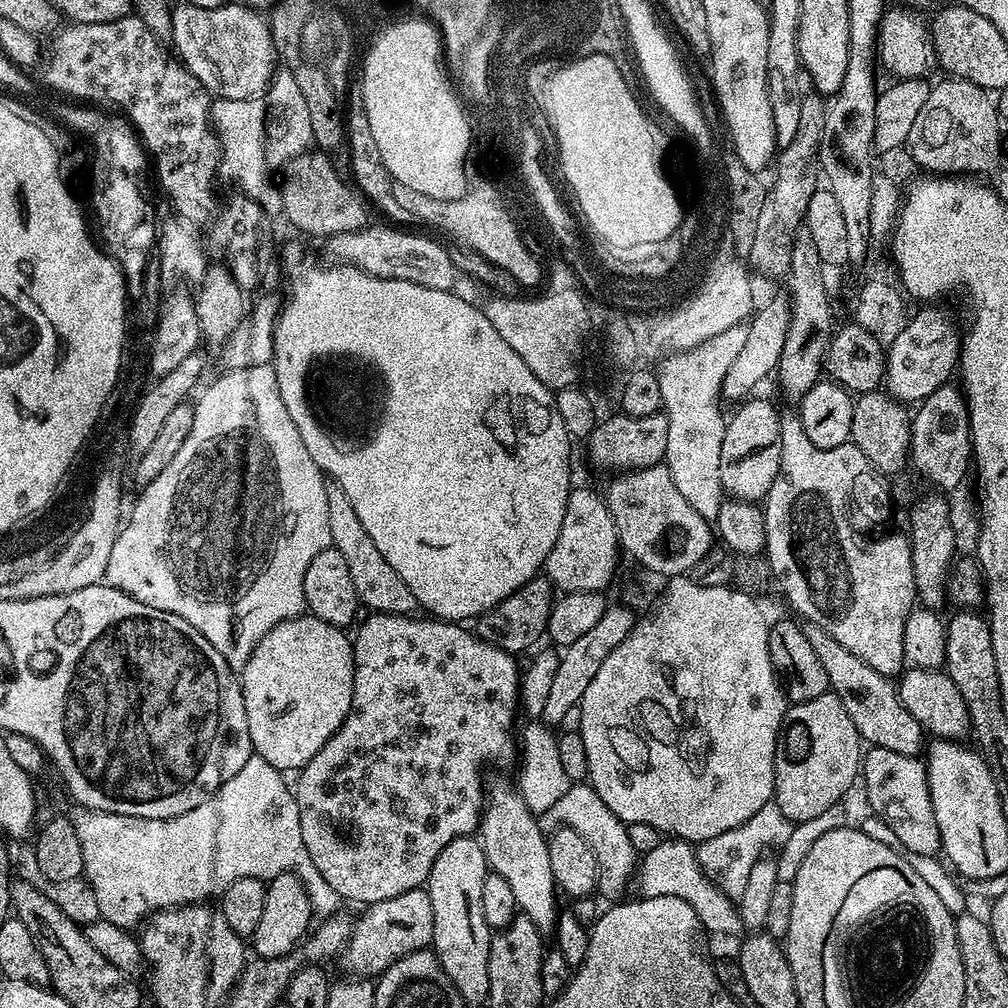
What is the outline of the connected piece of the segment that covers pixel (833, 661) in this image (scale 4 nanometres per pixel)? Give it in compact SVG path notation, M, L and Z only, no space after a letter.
M801 619L799 625L802 634L810 638L810 646L814 654L818 654L822 670L826 670L829 689L842 698L842 706L846 706L846 714L850 714L861 741L874 748L894 750L897 754L919 755L926 742L926 733L914 714L902 706L893 681L862 662L858 654L850 654L850 650L846 650L838 638L830 638L830 634L826 634L818 622Z

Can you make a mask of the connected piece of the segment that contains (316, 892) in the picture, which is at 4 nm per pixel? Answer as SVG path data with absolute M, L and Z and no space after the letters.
M254 754L248 759L246 766L242 766L242 770L238 770L238 774L234 774L228 779L217 792L213 792L207 798L197 802L194 810L186 810L186 814L178 814L174 818L151 820L150 818L138 818L137 816L114 814L113 812L99 812L93 808L73 807L74 810L70 812L70 819L74 830L78 834L78 842L82 846L82 862L84 863L83 879L87 880L88 885L94 890L94 898L98 898L100 919L113 923L118 927L132 930L135 929L135 924L137 926L143 925L154 910L178 908L186 904L208 902L211 896L213 898L223 896L224 892L230 886L230 882L238 882L238 878L258 878L267 882L273 880L275 876L283 872L293 872L300 879L302 886L306 890L306 894L310 898L313 917L327 918L341 911L342 901L339 894L326 883L326 878L322 878L322 874L318 874L318 866L314 866L314 862L310 862L310 853L306 851L306 842L302 842L302 830L300 829L296 798L289 781L287 784L284 780L287 780L285 773L274 766L270 766L270 762L266 762L266 758Z

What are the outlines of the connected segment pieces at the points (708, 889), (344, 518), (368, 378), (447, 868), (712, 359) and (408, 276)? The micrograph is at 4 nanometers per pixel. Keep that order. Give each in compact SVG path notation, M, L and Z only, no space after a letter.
M661 839L658 846L639 859L634 882L638 884L641 891L639 893L643 897L678 897L689 902L707 933L710 931L728 936L741 931L739 909L701 870L697 864L695 849L688 841Z
M328 484L326 511L329 512L332 547L338 550L338 554L342 554L342 558L346 558L346 566L350 569L350 579L354 581L357 601L363 607L365 604L372 612L385 612L399 616L413 615L418 608L414 594L410 594L406 582L398 578L394 566L390 566L390 562L382 558L378 546L374 546L374 538L370 538L366 526L362 526L362 521L358 518L358 513L354 510L346 490L342 490L342 486Z
M316 352L316 356L312 356L312 360L308 360L308 368L304 368L304 404L308 404L308 412L312 412L312 420L316 420L316 428L320 428L320 432L324 432L324 436L328 436L328 440L332 440L335 448L340 448L340 452L347 449L358 449L367 446L372 441L374 430L379 427L382 422L382 414L384 413L384 402L388 395L388 380L384 373L378 367L373 366L372 360L367 360L365 356L356 356L356 352Z
M475 835L454 838L434 858L434 866L428 875L426 891L430 894L430 910L434 910L434 934L432 935L431 951L436 953L436 961L442 966L450 982L464 999L465 1005L483 1005L488 999L490 990L490 942L494 932L482 918L482 882L490 875L490 869L479 839Z
M748 321L735 323L728 330L700 343L698 347L683 352L678 358L670 360L666 366L657 367L656 370L659 378L659 390L662 393L662 408L667 418L666 454L663 463L671 472L672 481L679 493L702 518L709 522L716 520L721 502L724 499L719 472L727 421L725 415L722 416L720 412L720 404L722 405L721 384L725 380L726 371L730 370L731 363L738 358L738 353L743 349L743 344L746 343L749 334Z
M367 226L356 232L340 233L337 236L327 237L326 244L336 255L333 257L361 268L371 276L405 280L443 292L453 291L457 287L455 284L458 271L445 245L440 245L438 241L431 240L428 236L415 236L414 233L408 232L412 230L401 230L396 226L388 227L392 228Z

